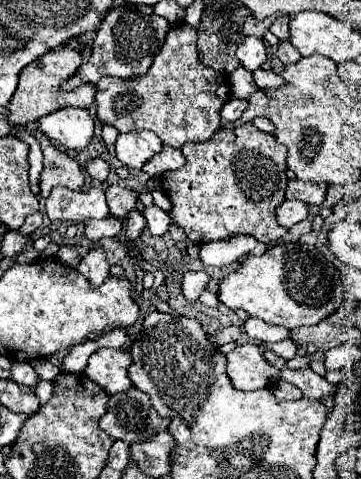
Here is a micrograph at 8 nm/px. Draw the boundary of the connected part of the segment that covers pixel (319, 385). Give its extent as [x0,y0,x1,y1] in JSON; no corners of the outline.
[281,368,335,400]

